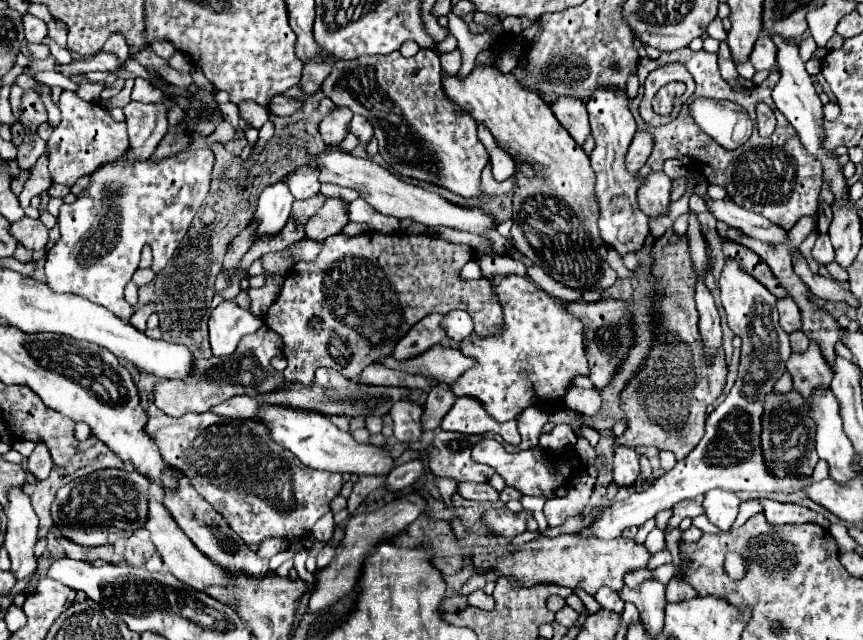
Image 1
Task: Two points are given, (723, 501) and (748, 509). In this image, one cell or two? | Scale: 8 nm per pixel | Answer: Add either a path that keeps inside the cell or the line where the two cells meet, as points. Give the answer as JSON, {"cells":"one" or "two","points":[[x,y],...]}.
{"cells":"two","points":[[735,528],[736,519],[739,515],[739,508],[740,505],[743,503]]}

